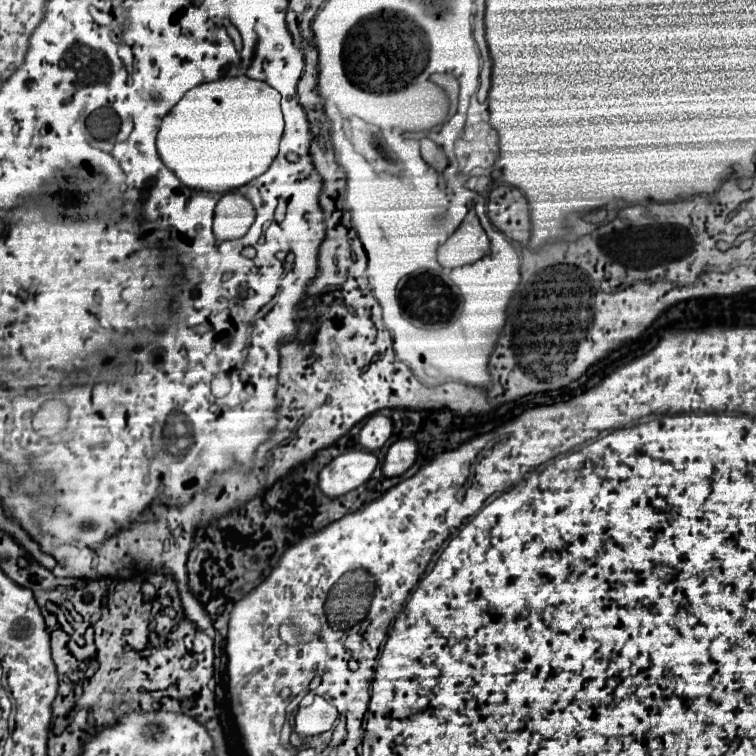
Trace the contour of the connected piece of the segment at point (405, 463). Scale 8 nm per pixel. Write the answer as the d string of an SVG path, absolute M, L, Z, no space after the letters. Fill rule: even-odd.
M402 438L398 442L394 442L386 454L386 460L382 464L382 472L384 476L400 476L404 474L416 460L418 454L418 446L416 440L410 438Z

